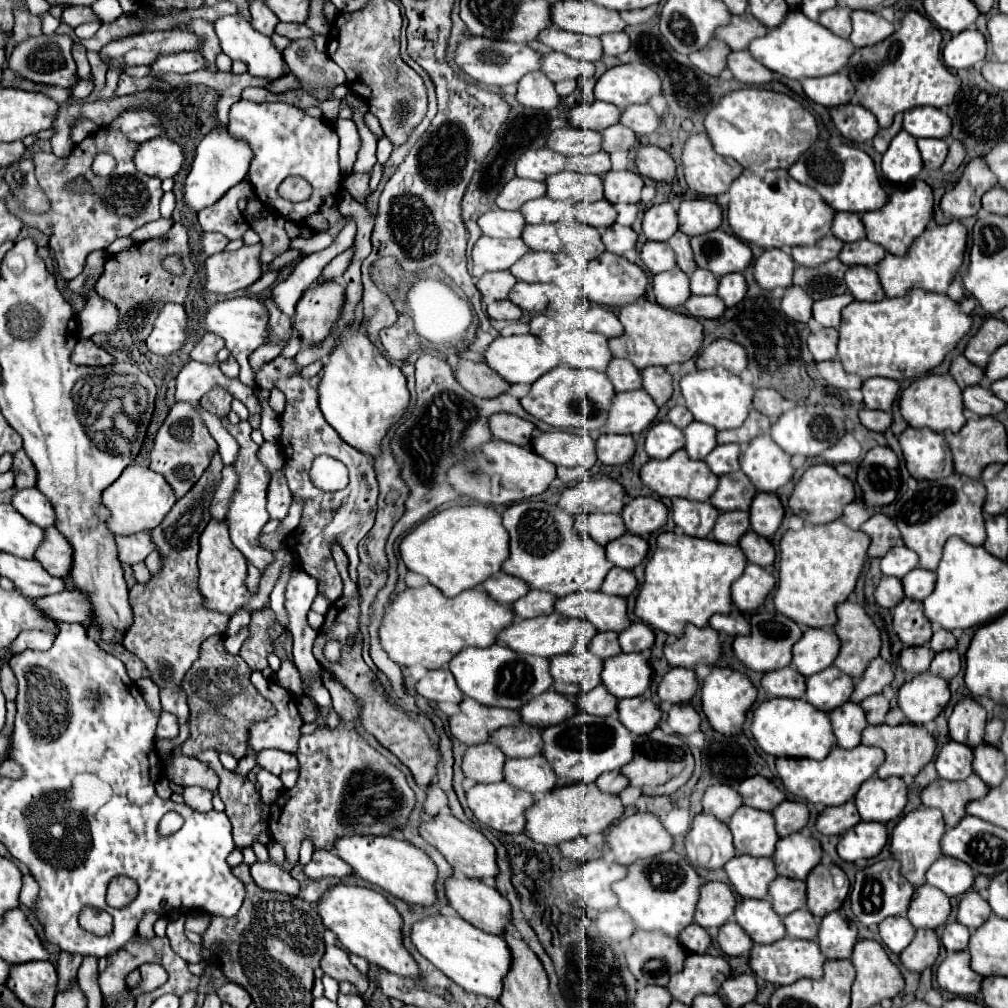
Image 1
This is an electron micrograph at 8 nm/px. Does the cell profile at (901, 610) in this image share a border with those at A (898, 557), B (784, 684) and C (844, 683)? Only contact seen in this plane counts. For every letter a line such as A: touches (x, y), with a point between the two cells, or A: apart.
A: apart
B: apart
C: apart

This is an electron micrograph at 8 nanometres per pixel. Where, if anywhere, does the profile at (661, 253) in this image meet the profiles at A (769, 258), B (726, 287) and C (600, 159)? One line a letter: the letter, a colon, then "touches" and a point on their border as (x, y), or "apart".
A: apart
B: apart
C: apart

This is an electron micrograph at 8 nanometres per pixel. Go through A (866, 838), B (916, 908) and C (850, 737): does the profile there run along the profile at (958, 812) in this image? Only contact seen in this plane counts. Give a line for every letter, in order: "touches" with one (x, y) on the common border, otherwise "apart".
A: apart
B: apart
C: apart

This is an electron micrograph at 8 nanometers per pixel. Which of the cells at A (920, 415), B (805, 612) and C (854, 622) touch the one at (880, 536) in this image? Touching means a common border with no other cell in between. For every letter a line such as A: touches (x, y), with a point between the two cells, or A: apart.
A: apart
B: touches (869, 542)
C: apart

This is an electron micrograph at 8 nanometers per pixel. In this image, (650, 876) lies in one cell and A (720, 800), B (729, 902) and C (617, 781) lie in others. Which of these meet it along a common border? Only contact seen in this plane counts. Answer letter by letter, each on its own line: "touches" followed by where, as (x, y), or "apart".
A: apart
B: touches (698, 900)
C: apart

